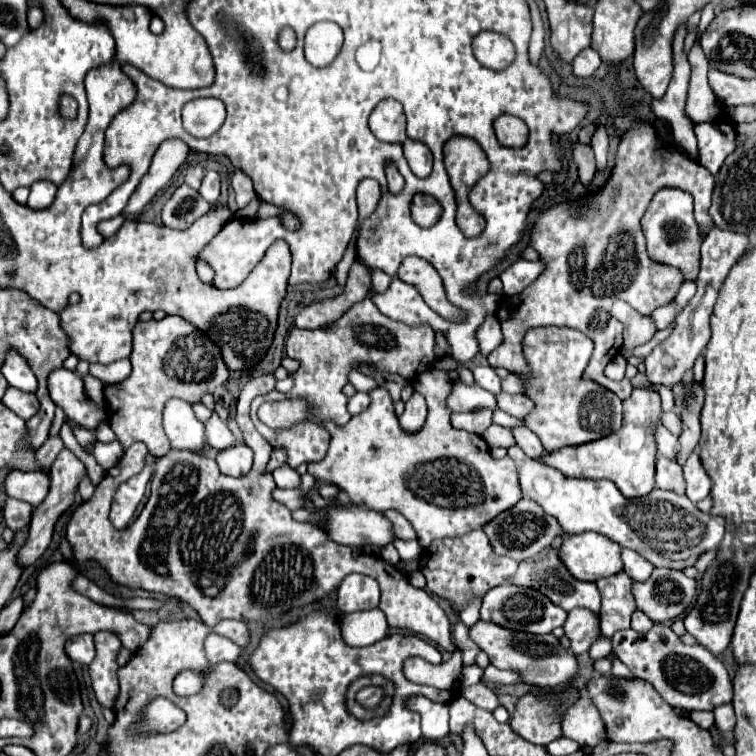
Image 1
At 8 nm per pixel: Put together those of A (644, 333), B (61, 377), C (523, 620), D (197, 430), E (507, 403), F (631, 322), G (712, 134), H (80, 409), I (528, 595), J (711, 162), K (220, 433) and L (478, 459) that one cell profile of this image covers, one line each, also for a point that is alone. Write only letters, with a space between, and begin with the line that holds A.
A F
B H
C I
D
E
G J
K
L

